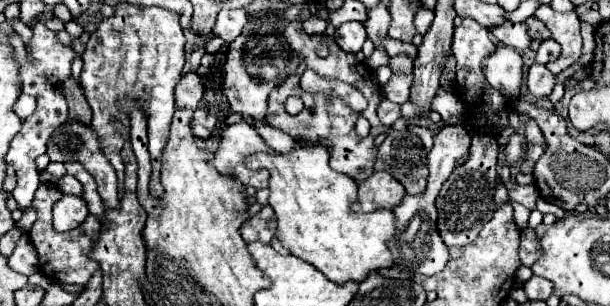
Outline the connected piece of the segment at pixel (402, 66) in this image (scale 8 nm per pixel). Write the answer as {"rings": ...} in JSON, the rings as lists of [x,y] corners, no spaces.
{"rings":[[[392,57],[390,69],[394,73],[412,73],[412,61],[408,57]]]}

